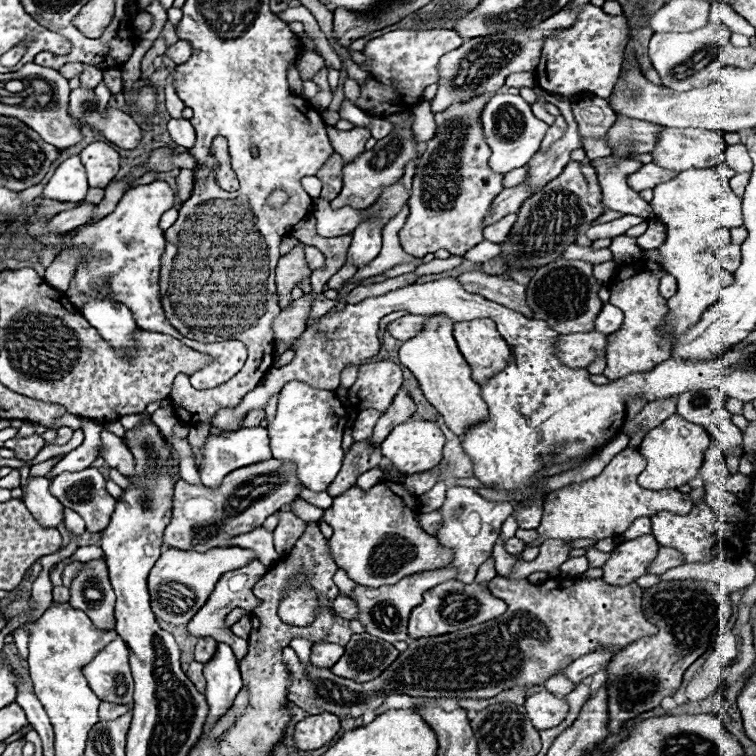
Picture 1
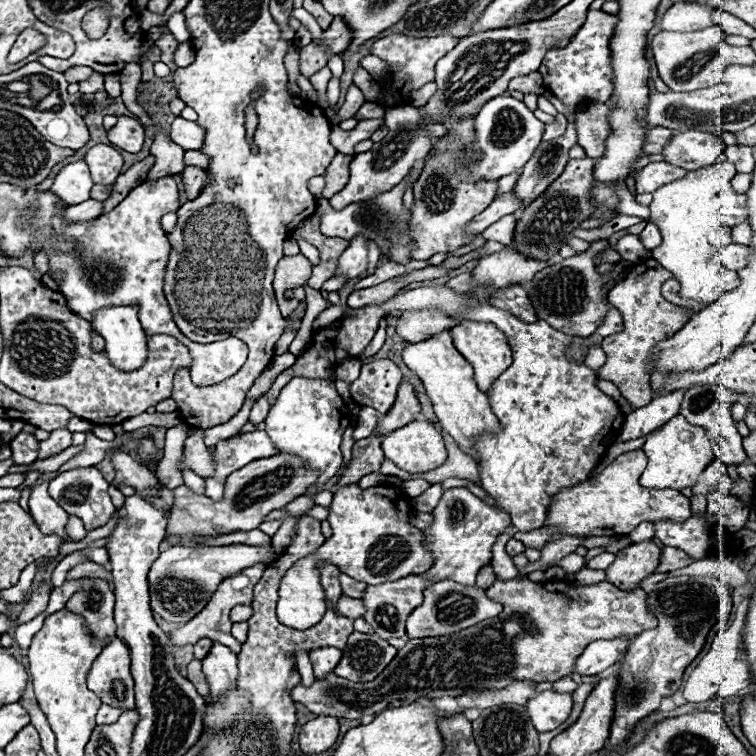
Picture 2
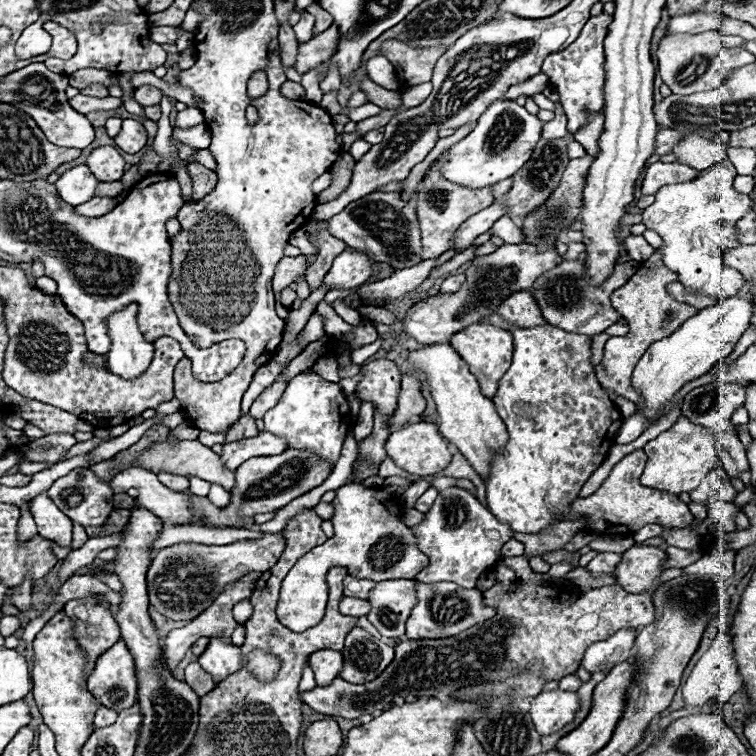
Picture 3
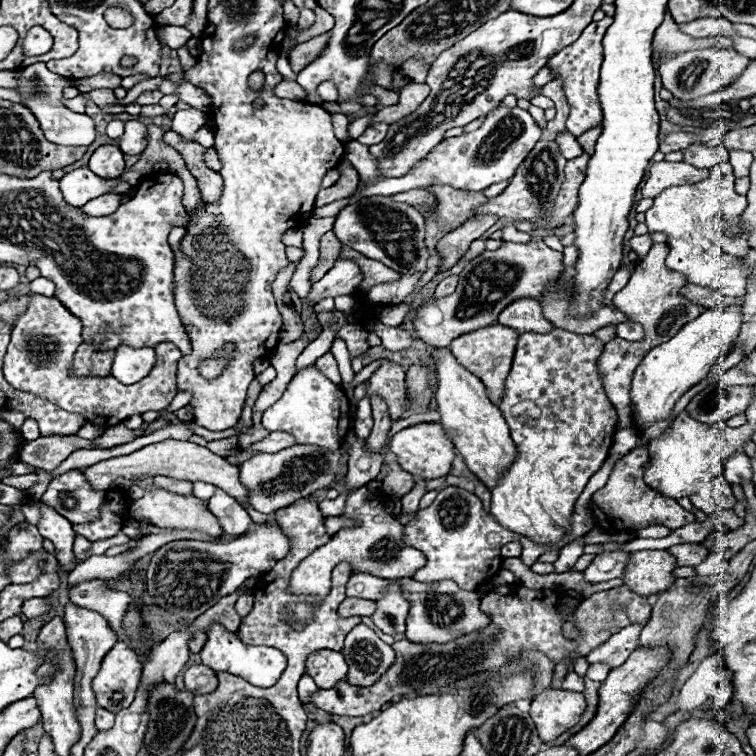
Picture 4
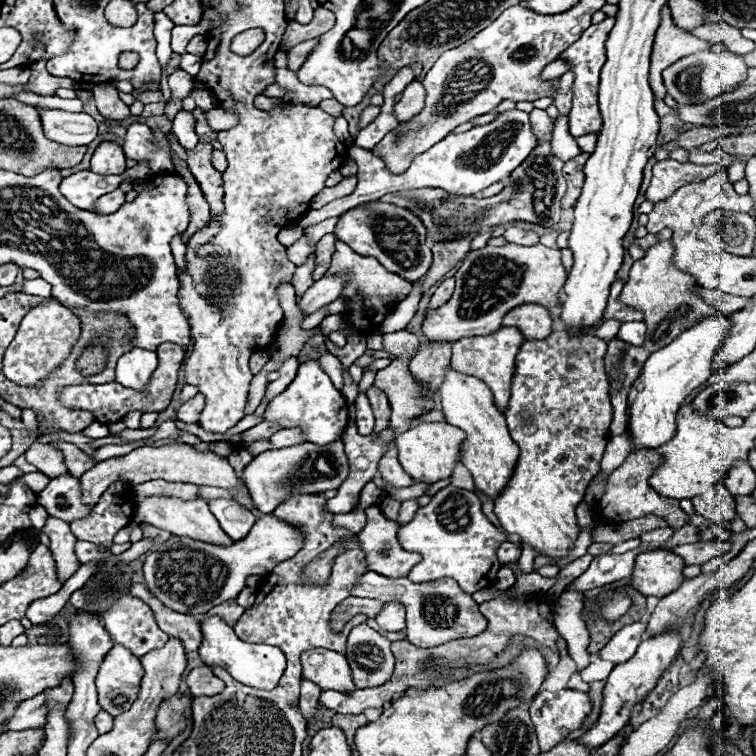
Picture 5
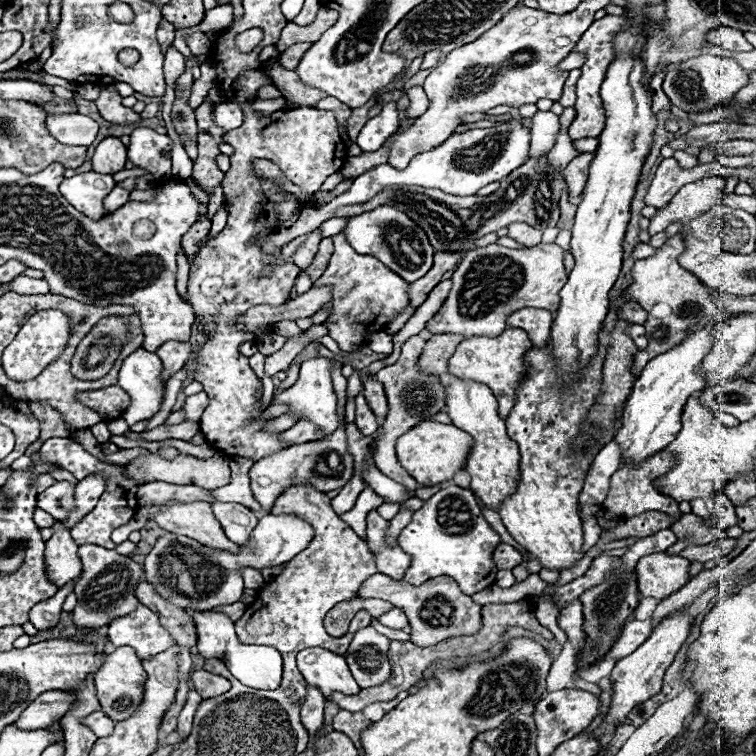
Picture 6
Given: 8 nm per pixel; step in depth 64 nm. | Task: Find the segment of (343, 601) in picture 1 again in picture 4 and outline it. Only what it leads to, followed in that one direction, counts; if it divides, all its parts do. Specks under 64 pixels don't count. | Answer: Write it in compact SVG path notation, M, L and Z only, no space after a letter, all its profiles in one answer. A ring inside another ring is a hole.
M346 598L338 608L338 616L342 616L342 618L346 618L346 616L372 616L374 610L376 610L376 602L372 602L372 600Z

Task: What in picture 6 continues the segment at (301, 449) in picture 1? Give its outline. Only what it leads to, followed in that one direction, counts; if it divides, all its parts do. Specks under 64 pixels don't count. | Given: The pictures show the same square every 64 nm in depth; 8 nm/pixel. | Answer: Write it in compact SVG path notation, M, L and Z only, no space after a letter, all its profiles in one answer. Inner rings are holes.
M312 358L312 360L306 360L300 364L300 376L298 376L298 382L284 390L282 394L274 396L272 404L290 404L292 410L290 414L302 414L302 420L310 420L314 422L316 426L320 426L320 430L326 432L326 436L330 436L336 426L338 426L338 416L336 416L336 394L334 394L334 388L332 388L332 368L338 366L340 362L338 360L330 360L330 358Z

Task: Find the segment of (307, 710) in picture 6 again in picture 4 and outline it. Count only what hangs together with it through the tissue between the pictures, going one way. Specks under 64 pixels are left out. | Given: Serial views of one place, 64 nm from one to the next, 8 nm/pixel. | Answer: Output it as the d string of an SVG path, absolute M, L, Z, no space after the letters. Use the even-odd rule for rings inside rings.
M304 674L302 678L300 678L300 682L298 682L298 694L300 694L300 702L306 706L306 704L310 704L310 694L314 694L318 690L318 686L314 684L314 680L308 676L308 674Z

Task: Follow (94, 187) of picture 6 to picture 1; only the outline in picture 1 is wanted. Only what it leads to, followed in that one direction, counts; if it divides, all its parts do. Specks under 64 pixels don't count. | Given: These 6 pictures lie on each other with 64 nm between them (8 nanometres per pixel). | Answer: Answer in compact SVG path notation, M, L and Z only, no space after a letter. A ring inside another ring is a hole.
M72 156L56 168L54 176L50 178L44 190L44 198L58 202L82 202L86 200L88 188L90 186L88 186L86 168L78 156Z

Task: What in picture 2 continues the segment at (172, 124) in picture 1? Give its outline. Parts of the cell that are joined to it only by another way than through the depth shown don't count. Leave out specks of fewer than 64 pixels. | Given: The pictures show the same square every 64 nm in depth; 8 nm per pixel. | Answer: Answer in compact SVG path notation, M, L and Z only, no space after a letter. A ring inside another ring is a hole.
M178 116L170 126L170 138L184 150L200 150L204 144L204 130Z

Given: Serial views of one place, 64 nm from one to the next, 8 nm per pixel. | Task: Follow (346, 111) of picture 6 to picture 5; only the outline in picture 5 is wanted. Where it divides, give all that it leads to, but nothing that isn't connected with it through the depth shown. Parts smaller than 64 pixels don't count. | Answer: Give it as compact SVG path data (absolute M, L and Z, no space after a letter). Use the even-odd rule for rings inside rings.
M334 98L322 100L322 102L318 104L318 108L322 108L324 112L328 112L328 114L332 114L332 116L342 116L342 110L344 110L344 106L342 106L338 100L334 100Z

